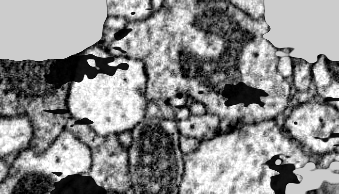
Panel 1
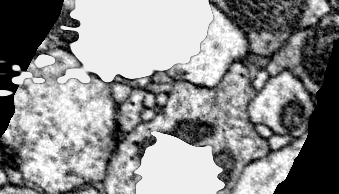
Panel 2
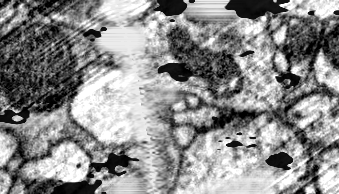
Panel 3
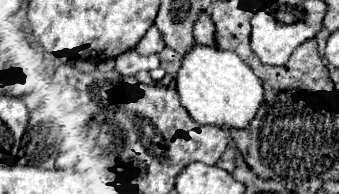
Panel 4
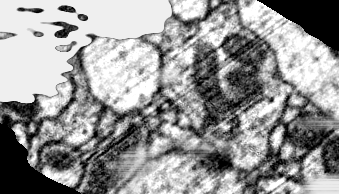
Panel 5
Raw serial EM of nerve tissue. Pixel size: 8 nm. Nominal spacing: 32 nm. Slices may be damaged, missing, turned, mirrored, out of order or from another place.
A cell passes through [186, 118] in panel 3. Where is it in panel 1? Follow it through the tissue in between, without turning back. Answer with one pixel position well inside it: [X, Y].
[206, 127]

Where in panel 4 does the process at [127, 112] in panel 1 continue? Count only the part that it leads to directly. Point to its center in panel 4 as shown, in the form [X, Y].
[214, 85]

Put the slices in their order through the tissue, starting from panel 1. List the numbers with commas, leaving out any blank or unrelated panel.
1, 2, 3, 5, 4

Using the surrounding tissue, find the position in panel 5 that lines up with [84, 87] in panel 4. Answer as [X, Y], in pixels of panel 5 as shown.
[237, 140]

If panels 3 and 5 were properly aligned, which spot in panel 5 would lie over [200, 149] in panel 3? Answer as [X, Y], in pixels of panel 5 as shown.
[164, 165]

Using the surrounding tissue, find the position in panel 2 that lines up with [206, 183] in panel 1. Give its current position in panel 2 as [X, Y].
[76, 91]

